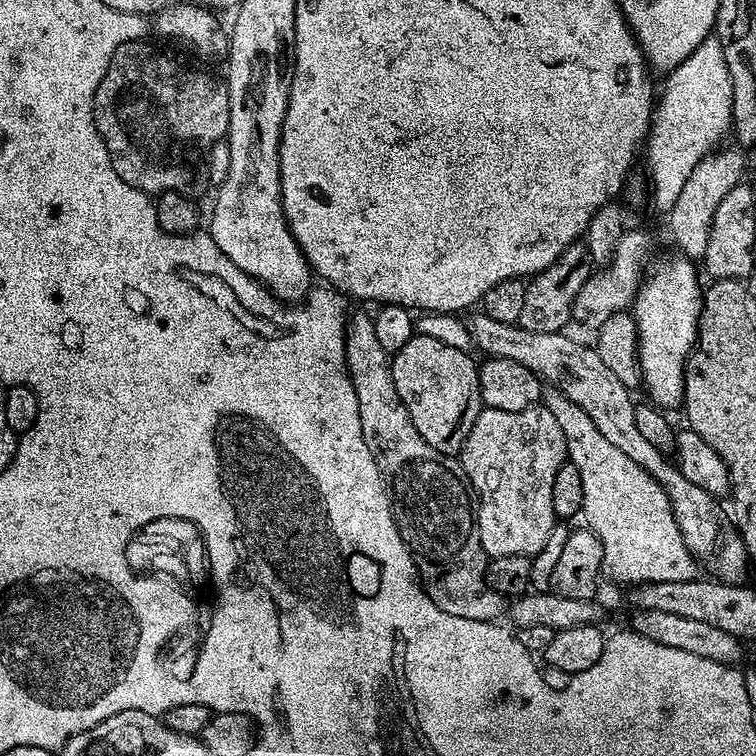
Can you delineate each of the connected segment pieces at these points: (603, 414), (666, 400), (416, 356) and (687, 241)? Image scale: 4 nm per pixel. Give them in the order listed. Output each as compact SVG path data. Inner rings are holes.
M482 310L467 313L463 321L471 343L474 346L476 344L484 352L483 355L490 358L510 358L543 379L557 382L555 385L564 393L565 399L586 410L600 434L605 435L622 454L642 465L646 472L664 487L683 542L692 555L702 558L713 552L720 522L717 499L704 488L687 480L665 453L647 441L635 421L636 402L635 399L632 400L631 389L611 372L595 347L576 342L564 332L528 332L517 325L491 319Z
M676 254L673 260L660 264L652 273L643 277L636 290L636 299L630 309L636 321L636 349L640 359L640 379L643 391L648 391L647 399L661 409L669 410L684 398L684 366L688 356L696 346L696 333L700 330L700 305L702 303L702 283L696 277L696 268L691 259Z
M414 334L391 357L394 390L398 390L398 398L402 398L418 434L447 456L459 453L482 407L480 370L468 355L436 338Z
M721 147L705 156L704 161L696 167L694 174L686 182L686 186L682 188L678 202L674 202L674 206L666 214L668 236L681 248L677 249L685 257L703 257L714 218L714 210L718 210L718 202L722 202L722 198L726 194L730 194L730 190L735 184L741 183L743 176L740 175L744 172L744 156L740 152L743 151L739 147L731 147Z

